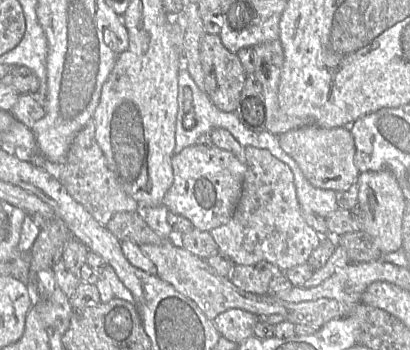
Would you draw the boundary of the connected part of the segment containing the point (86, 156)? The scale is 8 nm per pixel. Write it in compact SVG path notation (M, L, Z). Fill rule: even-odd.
M91 118L77 133L70 146L60 182L76 202L80 203L97 222L106 226L117 212L137 211L138 203L118 184L114 173L107 165L106 157L96 140L95 133L95 120Z

